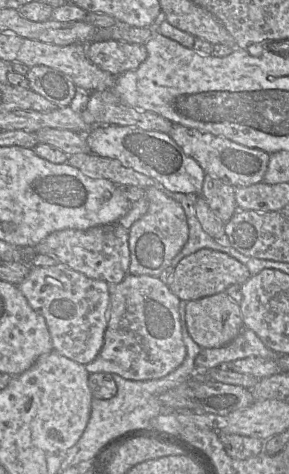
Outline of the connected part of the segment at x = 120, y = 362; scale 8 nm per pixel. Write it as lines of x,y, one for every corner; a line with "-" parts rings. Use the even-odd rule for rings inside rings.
128,274
118,284
109,284
110,309
104,344
97,357
87,365
92,373
118,374
128,380
159,379
174,371
186,356
179,301
158,277

